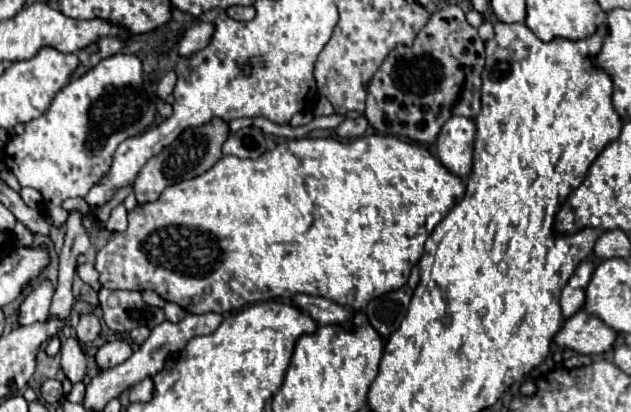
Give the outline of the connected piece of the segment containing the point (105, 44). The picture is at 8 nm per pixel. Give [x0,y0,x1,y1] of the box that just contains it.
[90,37,124,67]

